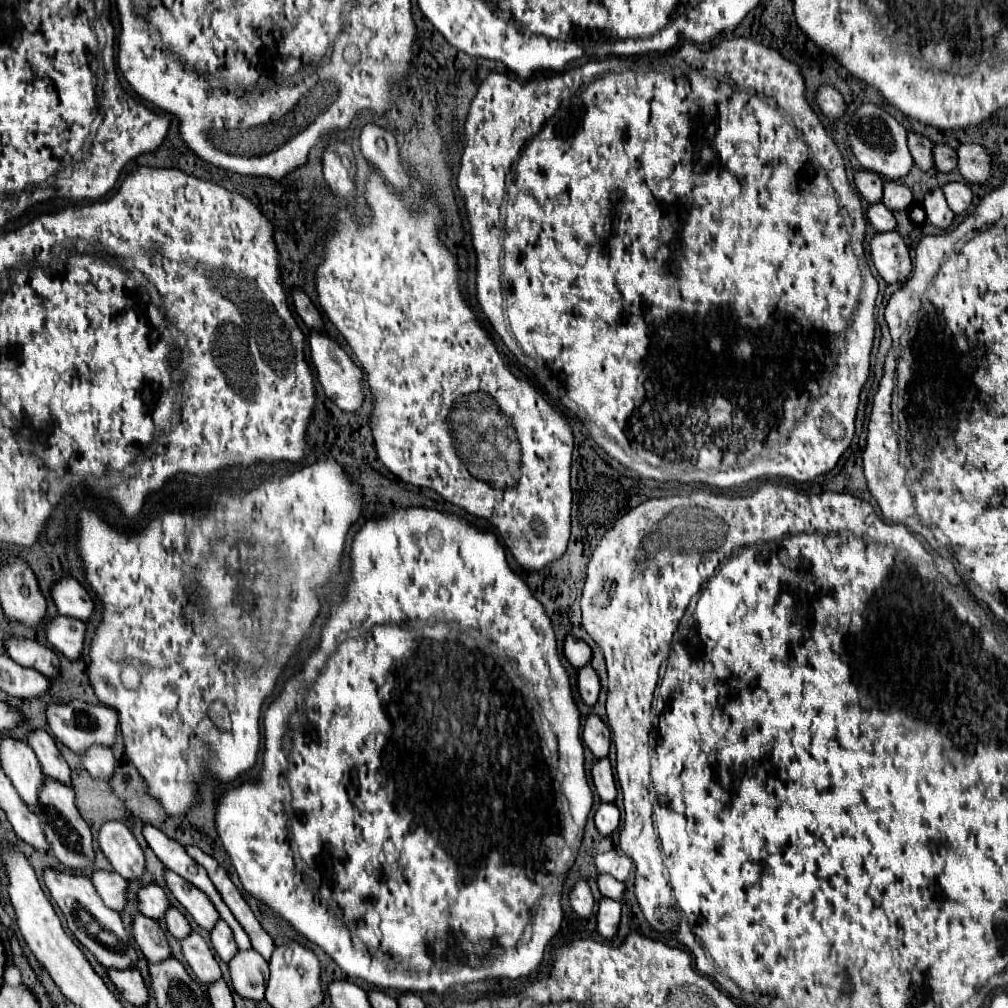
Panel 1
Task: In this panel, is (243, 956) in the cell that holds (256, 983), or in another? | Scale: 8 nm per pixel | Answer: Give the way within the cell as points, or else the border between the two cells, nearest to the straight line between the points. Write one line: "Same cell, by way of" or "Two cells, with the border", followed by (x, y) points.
Same cell, by way of (250, 969)

